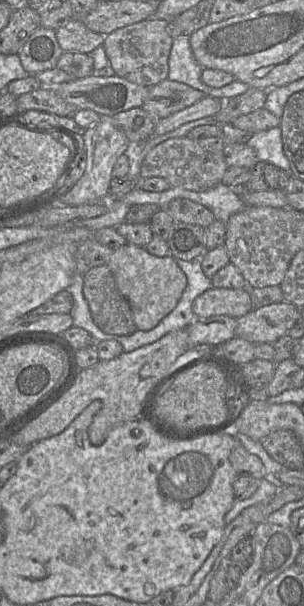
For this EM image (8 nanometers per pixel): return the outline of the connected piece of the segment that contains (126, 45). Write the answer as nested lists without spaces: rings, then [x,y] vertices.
[[[148,18],[108,34],[103,46],[117,76],[141,86],[152,87],[168,77],[168,60],[173,41],[168,32],[168,21]]]

